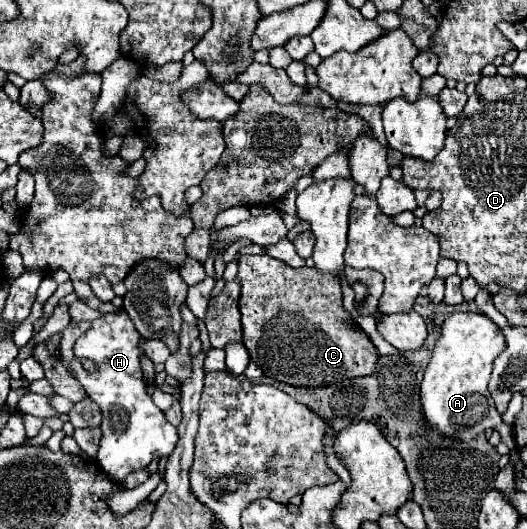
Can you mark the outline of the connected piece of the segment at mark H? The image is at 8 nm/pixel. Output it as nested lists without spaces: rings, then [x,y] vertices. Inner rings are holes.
[[[119,308],[117,312],[101,314],[91,322],[91,328],[77,338],[73,346],[75,360],[69,364],[71,374],[85,388],[89,398],[101,408],[103,420],[99,424],[101,444],[97,462],[107,476],[113,476],[115,482],[123,482],[123,478],[133,470],[149,466],[153,458],[171,454],[177,444],[177,428],[165,418],[163,410],[159,410],[147,394],[147,384],[141,370],[141,356],[145,354],[141,348],[143,342],[145,338],[137,332],[135,324],[129,320],[129,314]],[[81,356],[95,360],[99,366],[97,372],[83,370],[81,362],[77,362]]]

